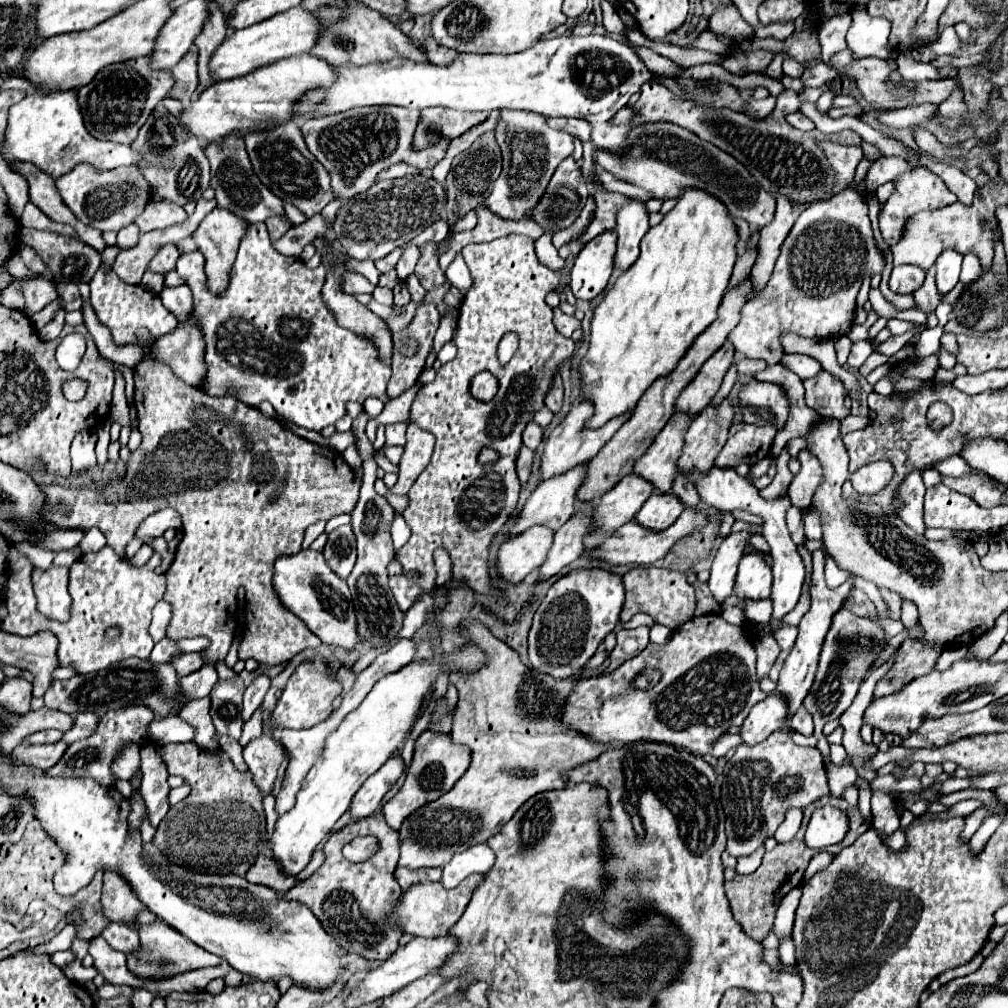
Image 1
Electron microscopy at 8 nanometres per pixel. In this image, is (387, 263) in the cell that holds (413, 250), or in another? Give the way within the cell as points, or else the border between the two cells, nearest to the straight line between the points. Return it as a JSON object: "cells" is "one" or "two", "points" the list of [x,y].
{"cells":"two","points":[[395,269],[397,263],[399,262],[399,259],[401,258],[401,255],[403,254],[403,247]]}

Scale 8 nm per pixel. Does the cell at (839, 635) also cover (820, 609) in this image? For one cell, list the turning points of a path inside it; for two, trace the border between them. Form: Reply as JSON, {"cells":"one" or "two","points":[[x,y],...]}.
{"cells":"two","points":[[802,706],[803,699],[812,687],[823,643],[827,633],[831,630],[833,617],[845,607]]}

